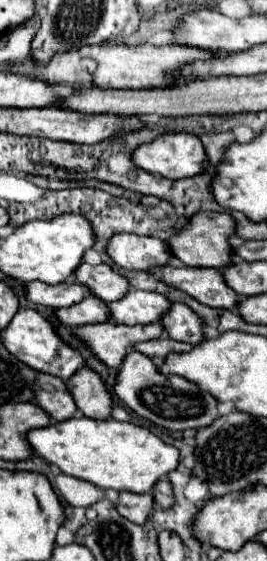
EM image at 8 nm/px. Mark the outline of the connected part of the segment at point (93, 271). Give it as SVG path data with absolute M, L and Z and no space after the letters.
M81 263L79 269L75 269L75 279L105 303L121 299L129 289L127 279L111 271L109 265Z

